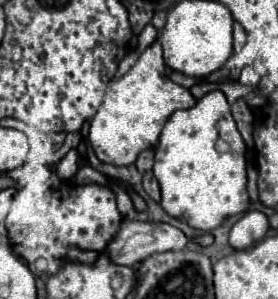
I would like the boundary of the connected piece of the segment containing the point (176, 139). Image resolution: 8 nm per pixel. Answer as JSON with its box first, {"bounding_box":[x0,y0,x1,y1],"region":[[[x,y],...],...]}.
{"bounding_box":[154,91,248,232],"region":[[[222,91],[206,93],[194,107],[174,111],[168,123],[162,129],[162,135],[156,143],[154,153],[154,177],[160,183],[162,207],[168,215],[184,219],[190,227],[201,232],[211,232],[226,217],[238,215],[248,209],[248,191],[246,191],[246,161],[244,161],[244,141],[236,129],[236,123],[230,113],[230,105]]]}

